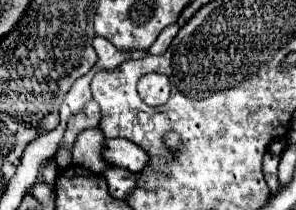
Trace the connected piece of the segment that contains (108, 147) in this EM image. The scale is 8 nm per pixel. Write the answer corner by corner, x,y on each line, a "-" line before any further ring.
107,139
103,141
103,159
109,165
125,167
133,173
141,171
147,163
147,153
131,143
129,139

